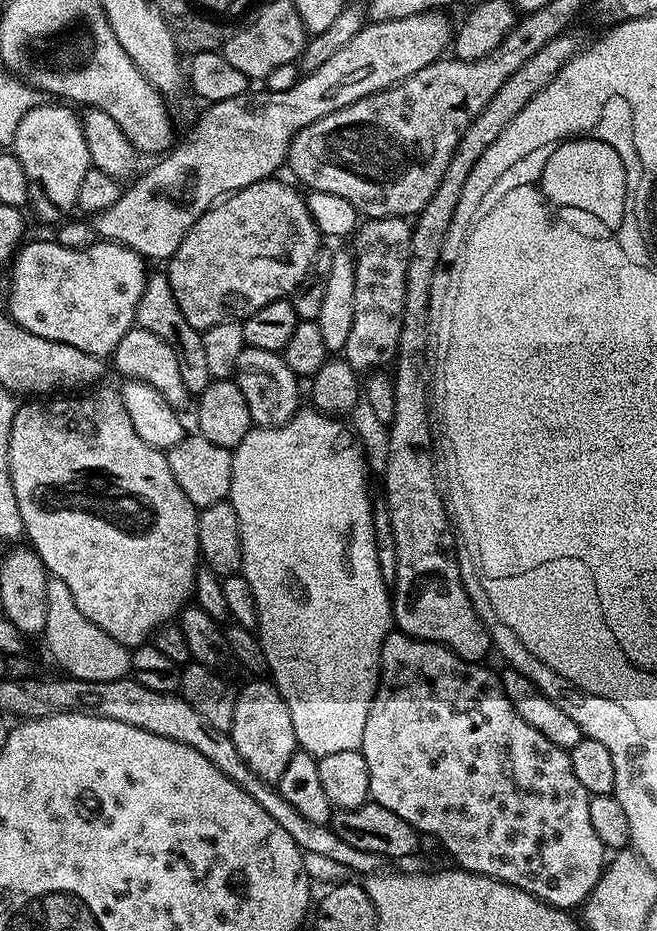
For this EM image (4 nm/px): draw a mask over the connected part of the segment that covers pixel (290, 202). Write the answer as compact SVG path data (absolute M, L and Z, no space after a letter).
M278 179L254 182L215 203L194 222L177 252L167 261L170 290L174 290L174 298L178 298L178 306L182 306L182 314L186 314L190 326L201 330L213 328L226 319L224 308L229 308L233 312L229 313L236 318L254 314L262 310L262 306L295 292L305 283L307 276L304 275L313 271L314 261L321 251L320 231L316 229L307 199Z

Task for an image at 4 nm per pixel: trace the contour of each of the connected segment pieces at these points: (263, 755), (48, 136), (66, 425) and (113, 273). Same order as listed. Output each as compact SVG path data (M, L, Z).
M252 678L248 685L236 693L234 702L234 722L230 733L234 746L238 746L238 754L258 774L258 778L269 782L278 782L286 770L290 758L296 751L296 735L294 722L290 722L290 706L282 698L275 684L268 678Z
M41 102L31 108L18 122L18 130L14 134L14 142L11 144L11 151L16 153L18 162L26 170L26 182L28 183L28 198L30 208L33 208L44 220L56 220L60 222L69 215L71 208L78 205L78 186L82 186L82 178L86 178L88 169L93 167L92 155L86 146L86 134L79 115L71 112L73 109L64 102Z
M119 391L112 392L96 392L93 396L76 396L80 394L72 394L69 400L52 400L56 398L40 398L37 404L21 403L17 407L14 414L14 430L10 430L10 478L14 486L14 498L18 498L18 510L22 510L22 522L24 523L24 536L32 551L37 552L40 556L44 567L55 579L66 582L66 586L70 586L70 594L74 594L74 602L78 602L78 610L82 610L82 614L86 614L86 618L90 618L90 622L94 622L94 626L98 626L109 636L116 639L117 642L123 644L125 648L131 650L139 644L145 643L155 633L157 628L163 624L175 621L180 615L180 611L193 599L196 590L196 573L201 567L200 547L198 546L198 522L196 517L198 510L190 502L190 498L186 498L186 494L182 494L182 486L178 486L178 482L174 482L174 474L170 474L170 466L168 465L167 455L161 449L154 446L146 446L146 442L142 442L142 438L138 438L134 425L130 422L130 414L126 414L126 406L122 406L122 398Z
M52 238L27 244L10 264L8 315L41 338L111 357L122 334L136 324L138 302L150 275L149 269L144 269L145 258L126 245L109 242L94 242L82 250L64 248Z

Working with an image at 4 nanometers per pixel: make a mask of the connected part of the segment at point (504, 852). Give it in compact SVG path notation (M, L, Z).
M389 632L382 646L380 655L380 684L376 687L374 698L370 702L370 714L366 714L366 730L362 730L362 746L360 752L366 758L366 766L370 766L370 796L373 801L392 810L394 814L425 837L433 836L450 855L455 863L467 872L477 872L483 876L493 876L495 880L505 880L508 884L519 886L534 898L546 902L555 908L576 910L583 905L594 886L600 881L606 867L606 849L602 838L598 838L594 826L590 822L590 802L588 791L574 774L574 766L570 766L569 749L554 746L545 736L538 734L534 726L522 722L510 706L510 698L506 698L506 690L502 686L499 675L484 668L483 663L463 660L458 654L440 644L432 644L429 640L415 640L404 632Z

